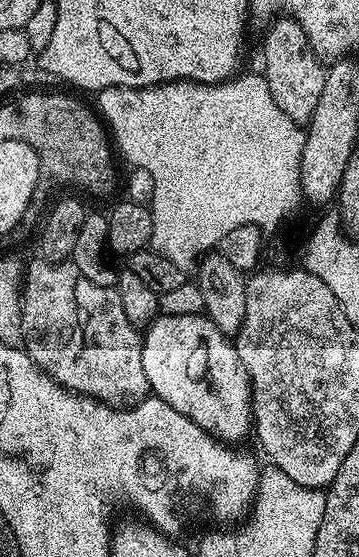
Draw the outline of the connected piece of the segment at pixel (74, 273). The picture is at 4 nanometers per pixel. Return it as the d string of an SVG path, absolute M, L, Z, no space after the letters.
M35 257L25 267L21 302L22 346L27 356L62 387L108 405L134 405L148 398L151 386L143 360L143 341L129 317L125 317L125 309L121 309L121 297L115 287L93 285L93 281L89 281L89 277L85 277L85 273L70 261L48 263L42 257Z

